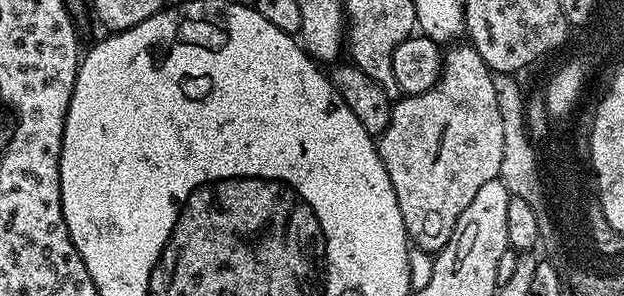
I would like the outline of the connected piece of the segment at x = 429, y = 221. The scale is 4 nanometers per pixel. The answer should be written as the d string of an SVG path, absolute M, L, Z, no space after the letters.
M461 45L450 46L444 52L441 76L437 79L435 86L427 89L427 93L406 95L393 103L393 112L389 118L387 129L376 140L377 152L391 177L391 185L395 189L395 197L399 201L399 213L403 213L403 225L409 235L409 242L416 250L418 247L419 250L430 251L430 253L441 251L443 245L447 245L447 241L453 239L453 230L459 217L463 217L463 209L467 209L467 205L471 205L475 193L479 193L479 189L483 189L483 185L487 185L487 181L500 176L501 162L503 161L503 117L499 117L499 101L495 93L494 76L490 72L489 66L483 61L483 57L479 57L479 53L471 45L457 46Z

